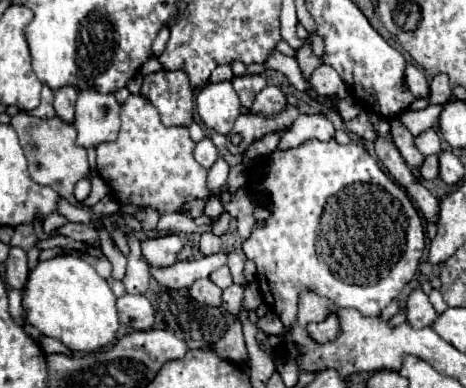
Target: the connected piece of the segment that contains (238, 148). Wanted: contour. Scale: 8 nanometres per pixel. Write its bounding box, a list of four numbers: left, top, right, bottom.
[228,106,298,154]

